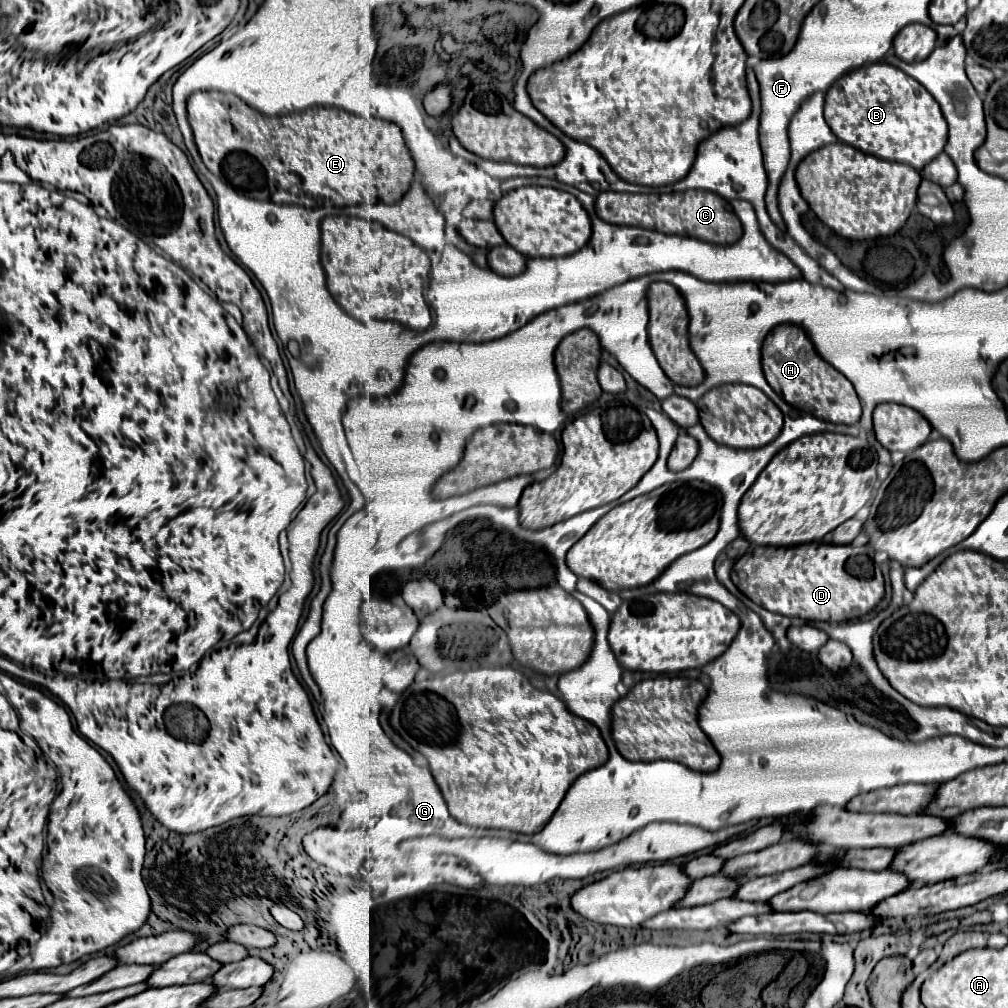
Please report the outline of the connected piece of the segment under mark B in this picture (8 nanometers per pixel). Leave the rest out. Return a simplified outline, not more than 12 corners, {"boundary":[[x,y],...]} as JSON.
{"boundary":[[883,62],[825,94],[841,142],[921,170],[947,122],[917,80]]}

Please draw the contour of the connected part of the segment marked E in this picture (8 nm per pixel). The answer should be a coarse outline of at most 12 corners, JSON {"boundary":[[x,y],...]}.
{"boundary":[[193,92],[203,164],[247,198],[397,202],[401,128]]}

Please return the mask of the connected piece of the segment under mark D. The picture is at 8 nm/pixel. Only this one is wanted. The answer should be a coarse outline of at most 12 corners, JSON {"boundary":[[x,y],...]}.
{"boundary":[[753,546],[731,580],[769,612],[845,622],[883,580],[845,570],[853,546]]}

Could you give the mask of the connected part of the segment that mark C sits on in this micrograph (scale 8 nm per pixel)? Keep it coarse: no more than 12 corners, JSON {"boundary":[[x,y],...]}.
{"boundary":[[709,190],[601,192],[605,222],[733,244],[743,228]]}

